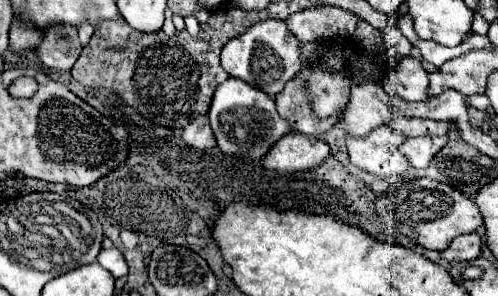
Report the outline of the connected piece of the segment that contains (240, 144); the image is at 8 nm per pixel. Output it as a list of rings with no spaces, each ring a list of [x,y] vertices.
[[[227,78],[215,90],[209,108],[209,120],[217,138],[217,146],[221,150],[225,150],[227,154],[241,154],[255,160],[263,158],[269,148],[291,130],[291,124],[277,114],[275,102],[267,94],[257,88],[251,88],[239,78]]]

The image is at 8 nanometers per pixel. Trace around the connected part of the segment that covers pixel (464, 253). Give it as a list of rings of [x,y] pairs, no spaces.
[[[465,234],[457,236],[447,250],[441,252],[445,262],[465,262],[465,260],[475,260],[481,256],[481,236],[479,234]]]

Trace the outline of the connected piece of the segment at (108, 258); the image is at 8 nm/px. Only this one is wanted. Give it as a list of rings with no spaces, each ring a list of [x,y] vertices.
[[[111,248],[111,250],[101,250],[99,256],[97,256],[97,262],[109,270],[115,278],[119,276],[125,276],[127,274],[127,262],[123,258],[123,254],[117,250],[117,248]]]

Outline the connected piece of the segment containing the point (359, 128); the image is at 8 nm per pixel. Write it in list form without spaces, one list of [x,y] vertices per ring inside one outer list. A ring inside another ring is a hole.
[[[359,80],[351,88],[349,108],[343,114],[343,122],[349,136],[367,136],[371,130],[379,128],[385,118],[393,112],[391,96],[375,80]]]

